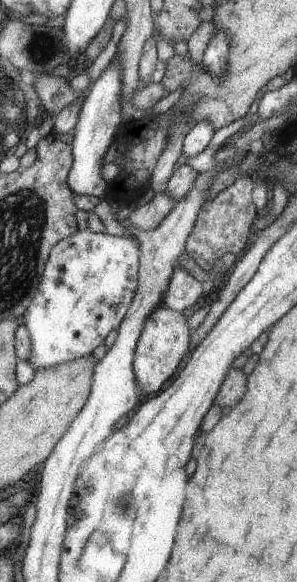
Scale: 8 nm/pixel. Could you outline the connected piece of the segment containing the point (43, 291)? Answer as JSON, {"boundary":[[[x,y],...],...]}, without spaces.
{"boundary":[[[78,229],[52,247],[44,265],[43,277],[36,287],[36,295],[19,319],[19,323],[25,325],[29,332],[31,345],[27,363],[34,370],[91,354],[105,339],[105,335],[120,325],[133,295],[136,295],[139,244],[136,238],[129,236],[113,236],[105,232]]]}

